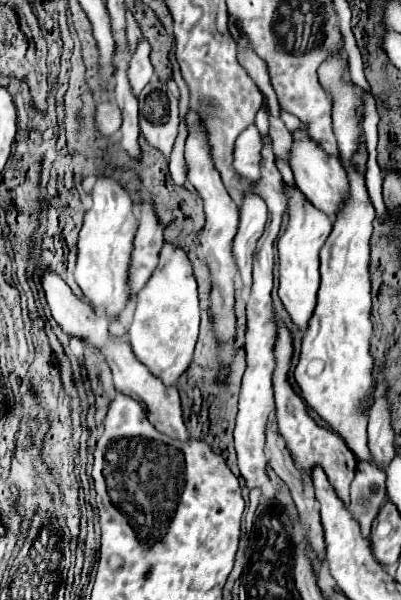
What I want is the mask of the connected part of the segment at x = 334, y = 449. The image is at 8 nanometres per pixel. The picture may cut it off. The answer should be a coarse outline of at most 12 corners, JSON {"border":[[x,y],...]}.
{"border":[[276,322],[278,434],[306,476],[320,466],[348,504],[356,456],[288,382],[294,338]]}

